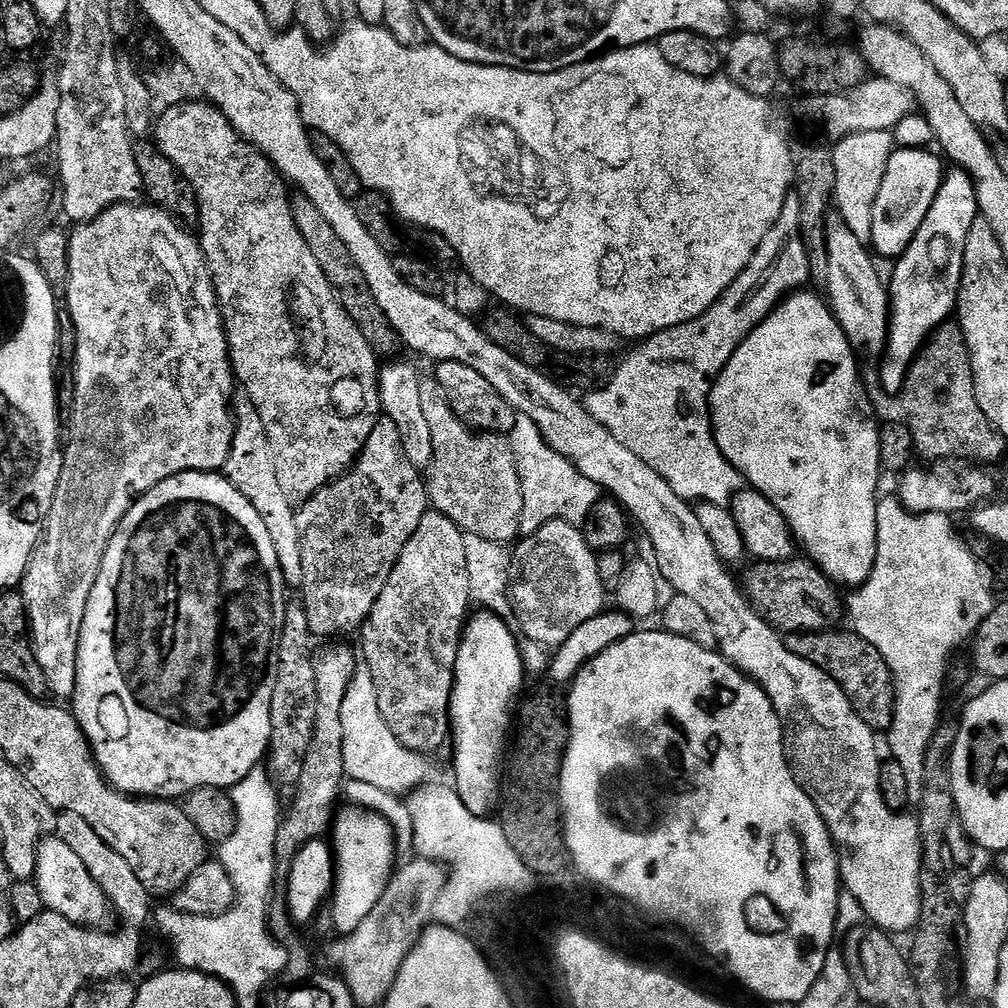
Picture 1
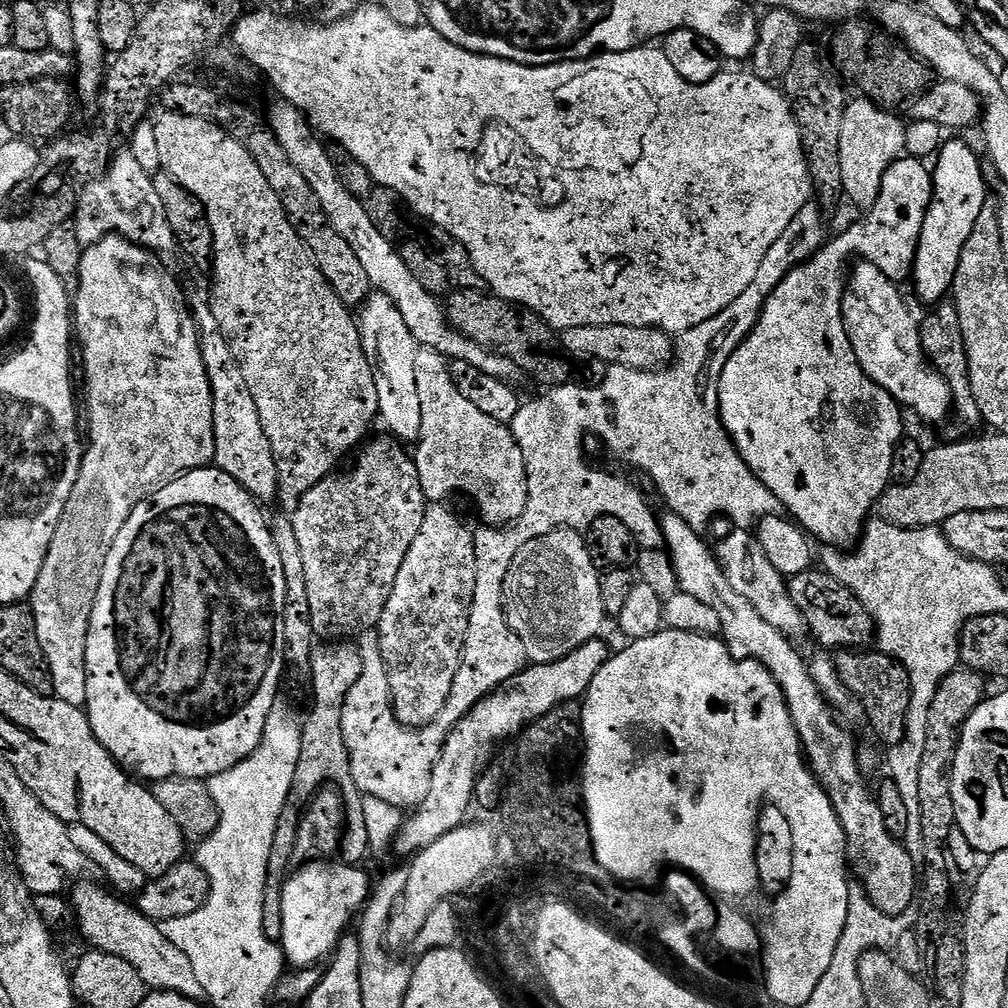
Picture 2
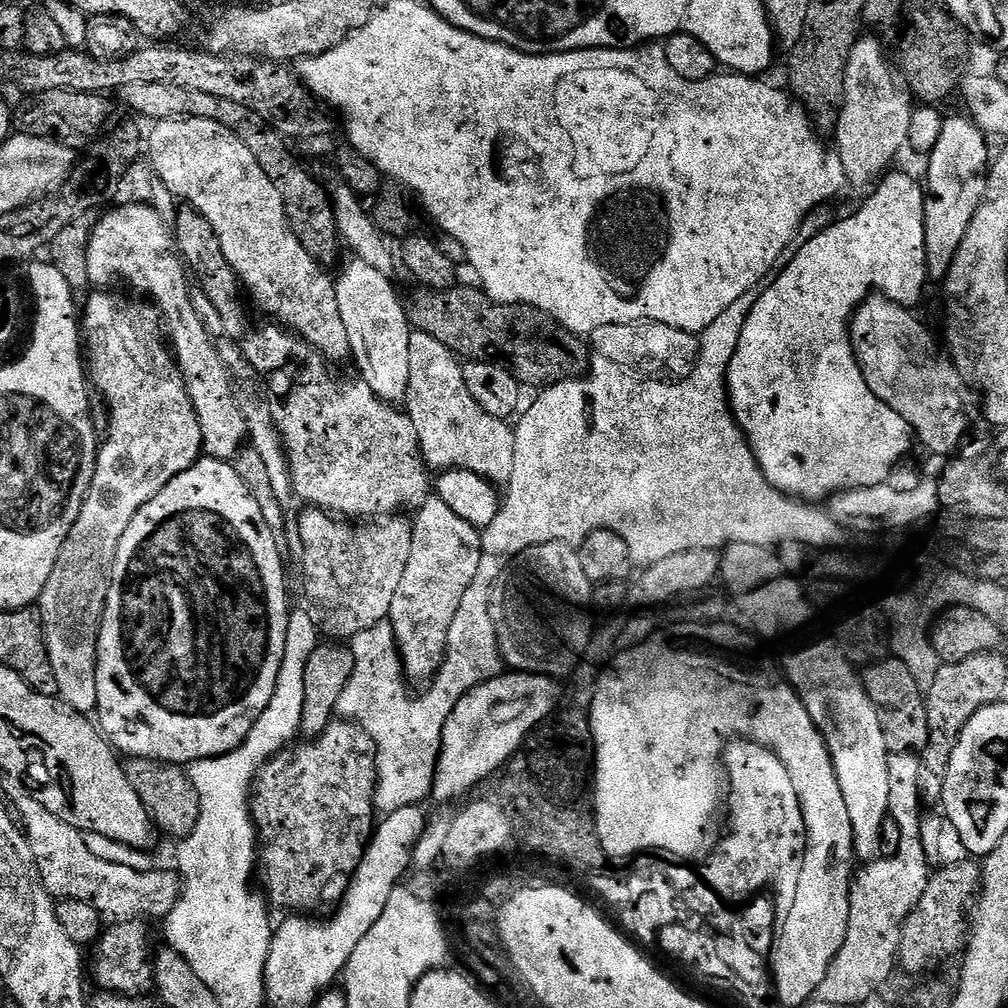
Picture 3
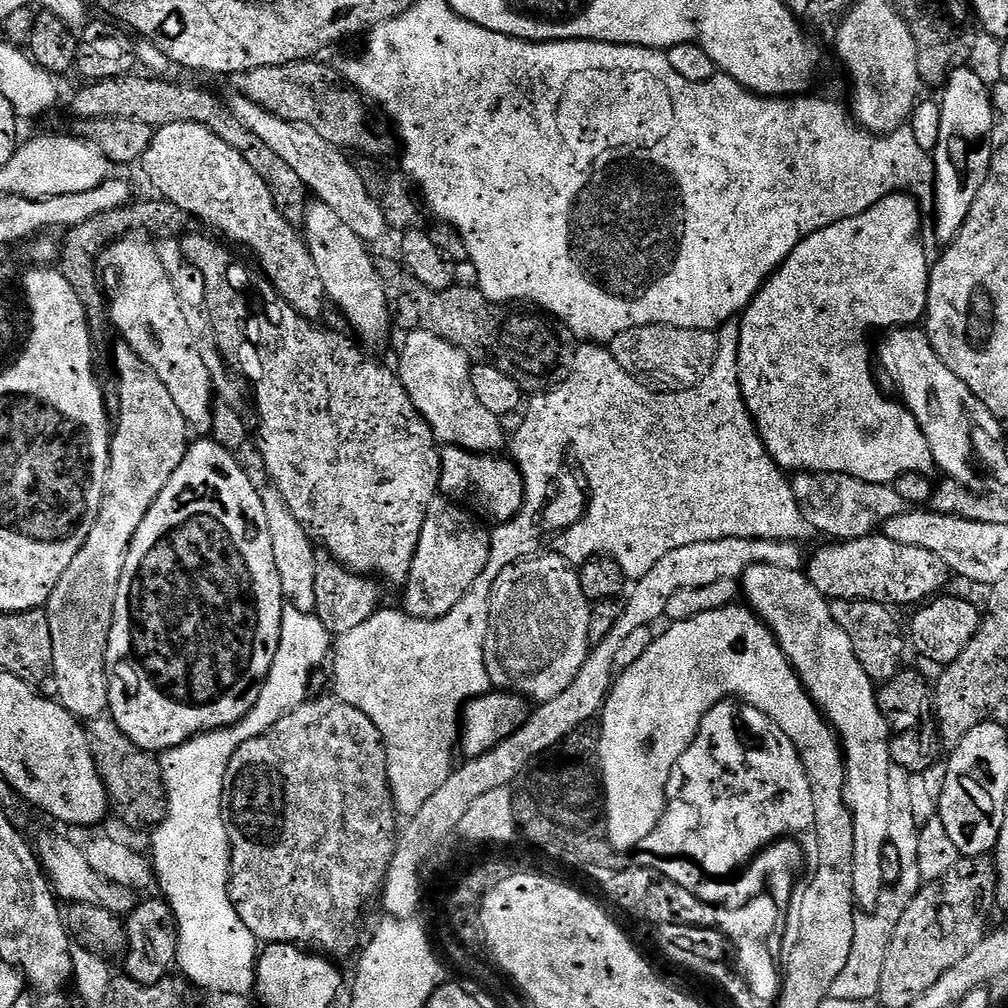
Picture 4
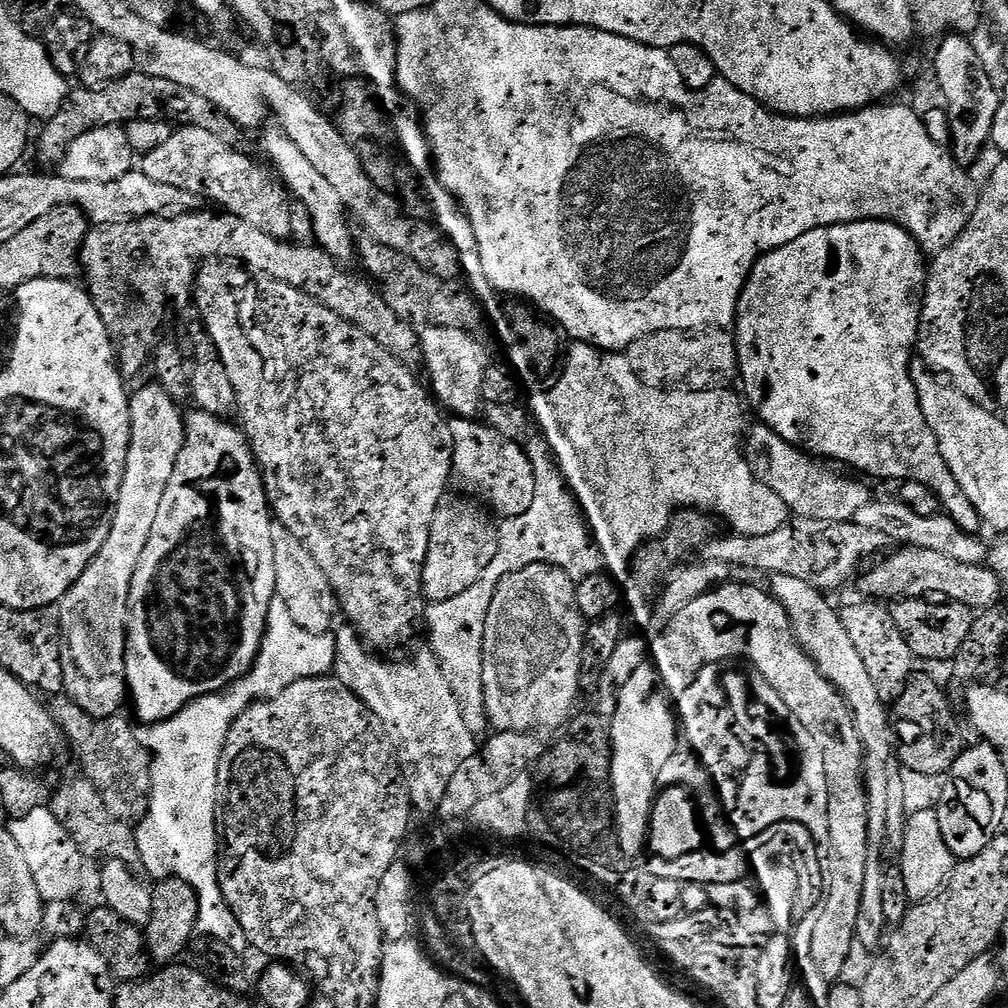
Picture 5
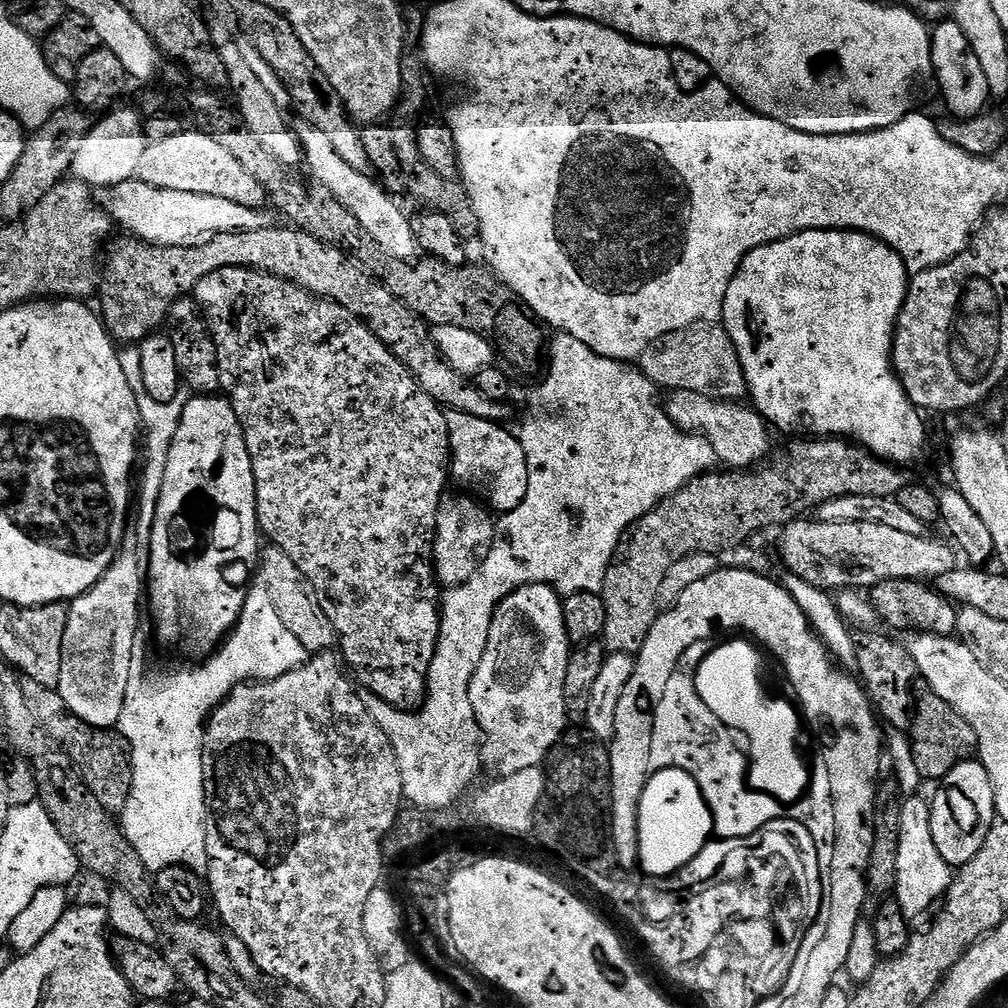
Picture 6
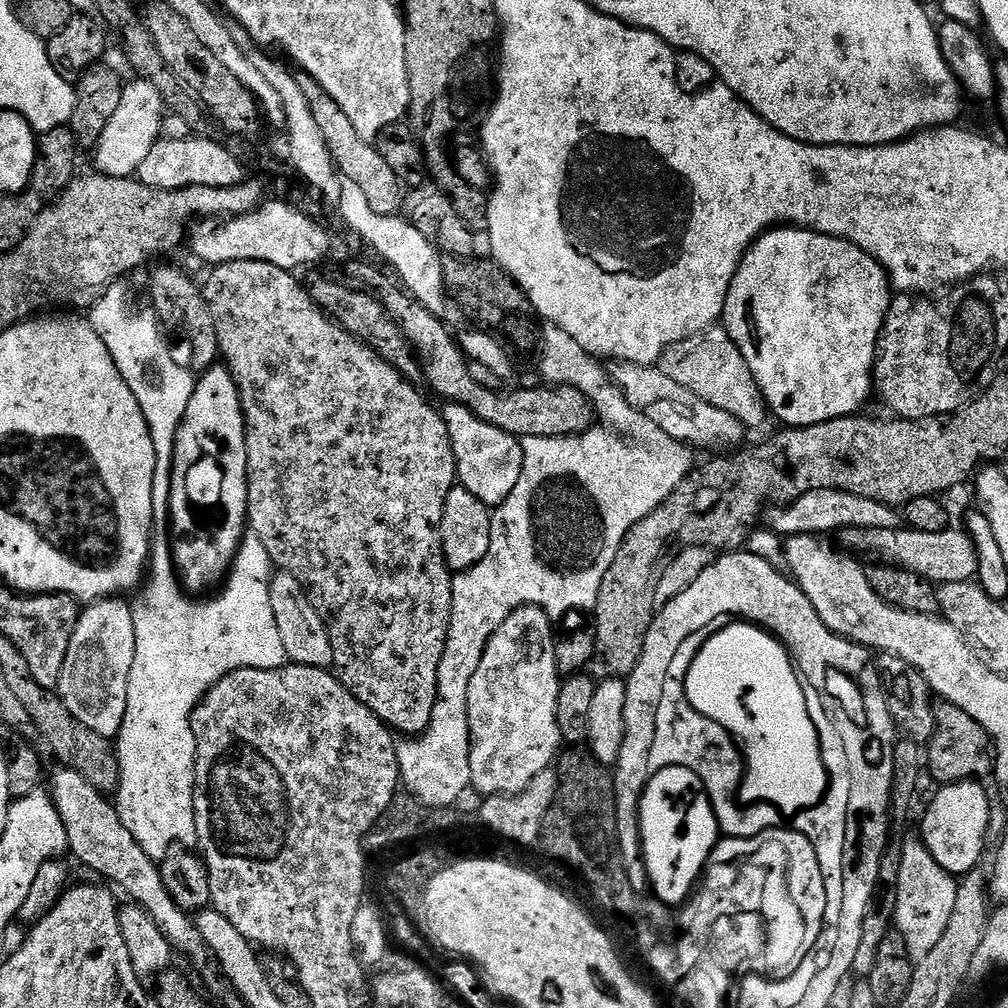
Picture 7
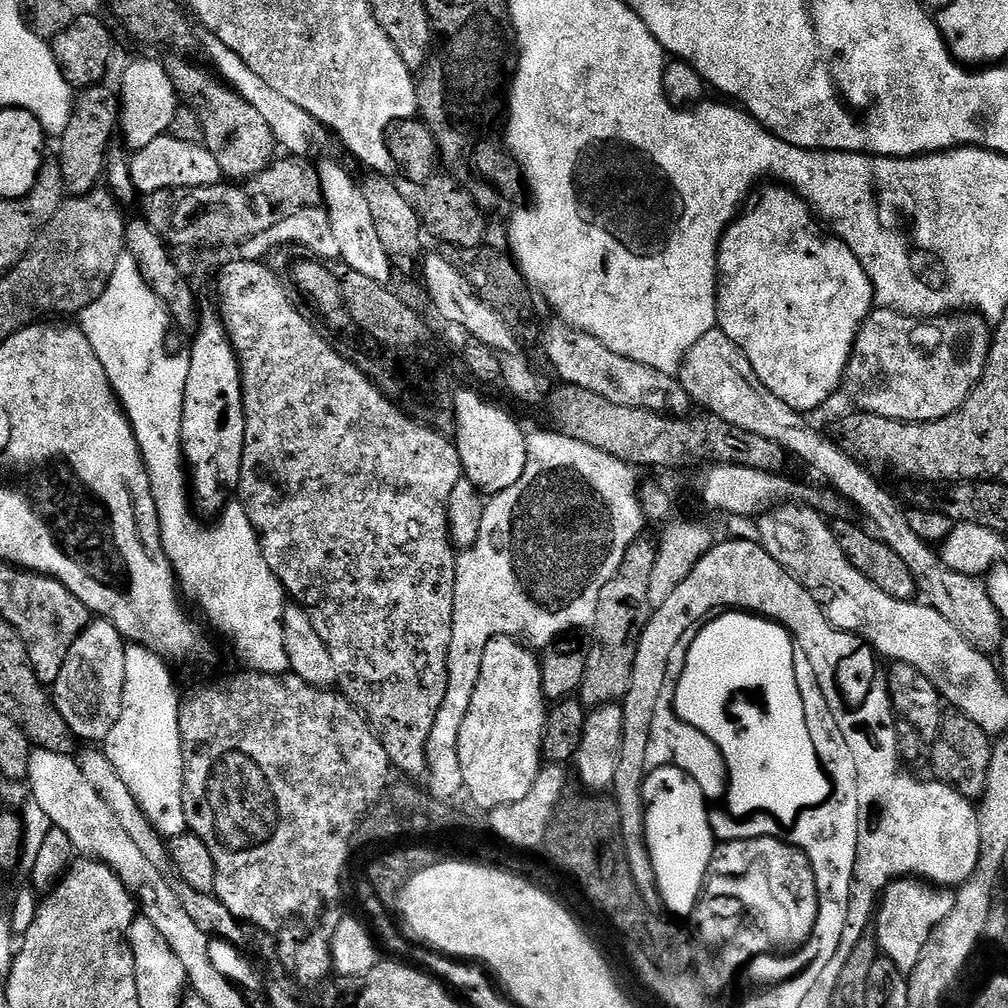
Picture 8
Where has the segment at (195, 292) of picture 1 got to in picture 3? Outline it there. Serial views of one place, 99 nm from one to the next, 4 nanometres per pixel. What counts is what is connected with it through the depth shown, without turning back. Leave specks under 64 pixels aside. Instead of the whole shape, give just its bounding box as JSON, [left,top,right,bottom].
[38,290,204,714]

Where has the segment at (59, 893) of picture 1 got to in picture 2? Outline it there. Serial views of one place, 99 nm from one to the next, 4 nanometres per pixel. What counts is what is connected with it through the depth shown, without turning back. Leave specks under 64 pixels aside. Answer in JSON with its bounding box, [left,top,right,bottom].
[70,878,205,1002]

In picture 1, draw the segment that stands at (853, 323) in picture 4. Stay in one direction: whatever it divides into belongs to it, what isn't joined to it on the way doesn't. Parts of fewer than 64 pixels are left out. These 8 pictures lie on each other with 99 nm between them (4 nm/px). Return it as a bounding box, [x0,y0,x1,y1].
[710,148,946,590]

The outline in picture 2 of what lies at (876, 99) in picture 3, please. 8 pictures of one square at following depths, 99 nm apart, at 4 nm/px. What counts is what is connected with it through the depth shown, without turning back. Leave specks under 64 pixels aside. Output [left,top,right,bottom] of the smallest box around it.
[840,98,905,210]

